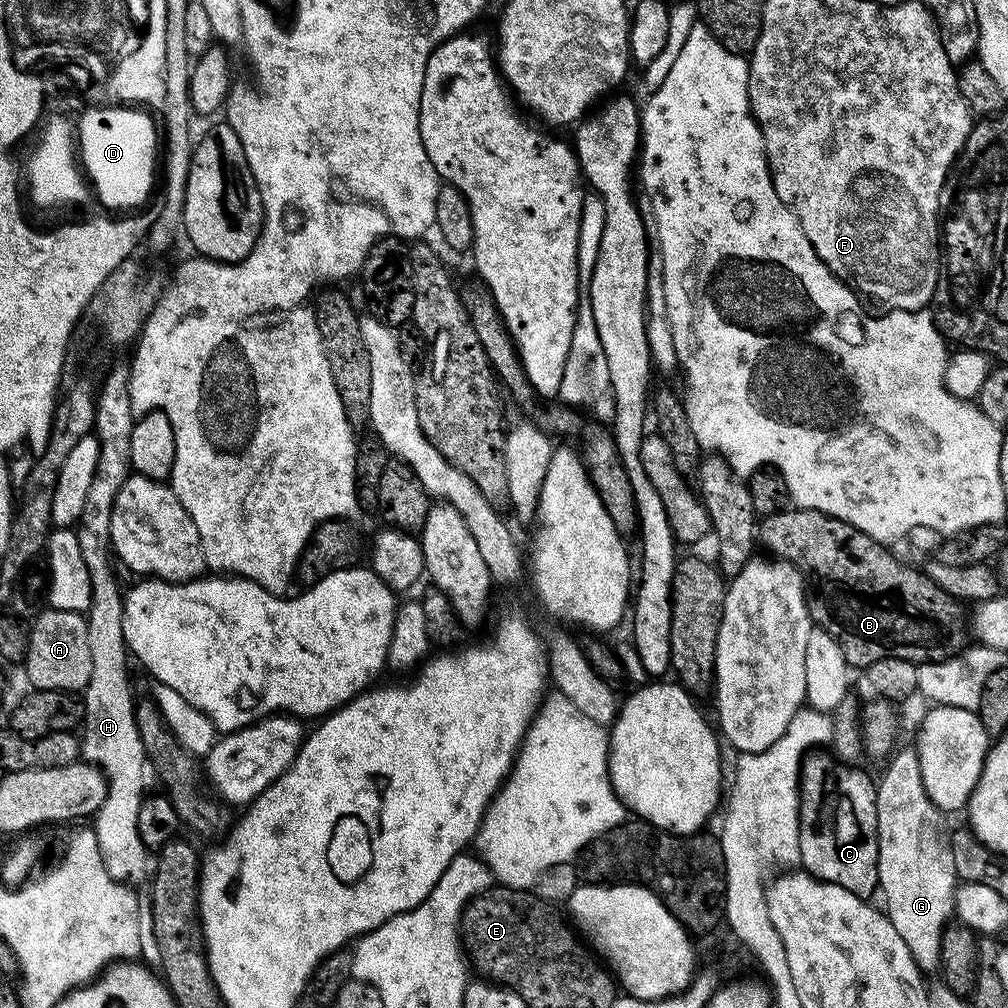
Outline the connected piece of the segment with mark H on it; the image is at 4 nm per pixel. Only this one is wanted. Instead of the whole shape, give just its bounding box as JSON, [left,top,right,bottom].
[74,366,150,882]

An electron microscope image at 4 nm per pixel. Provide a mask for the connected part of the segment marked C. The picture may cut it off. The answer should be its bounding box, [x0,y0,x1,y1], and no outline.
[800,754,878,898]

